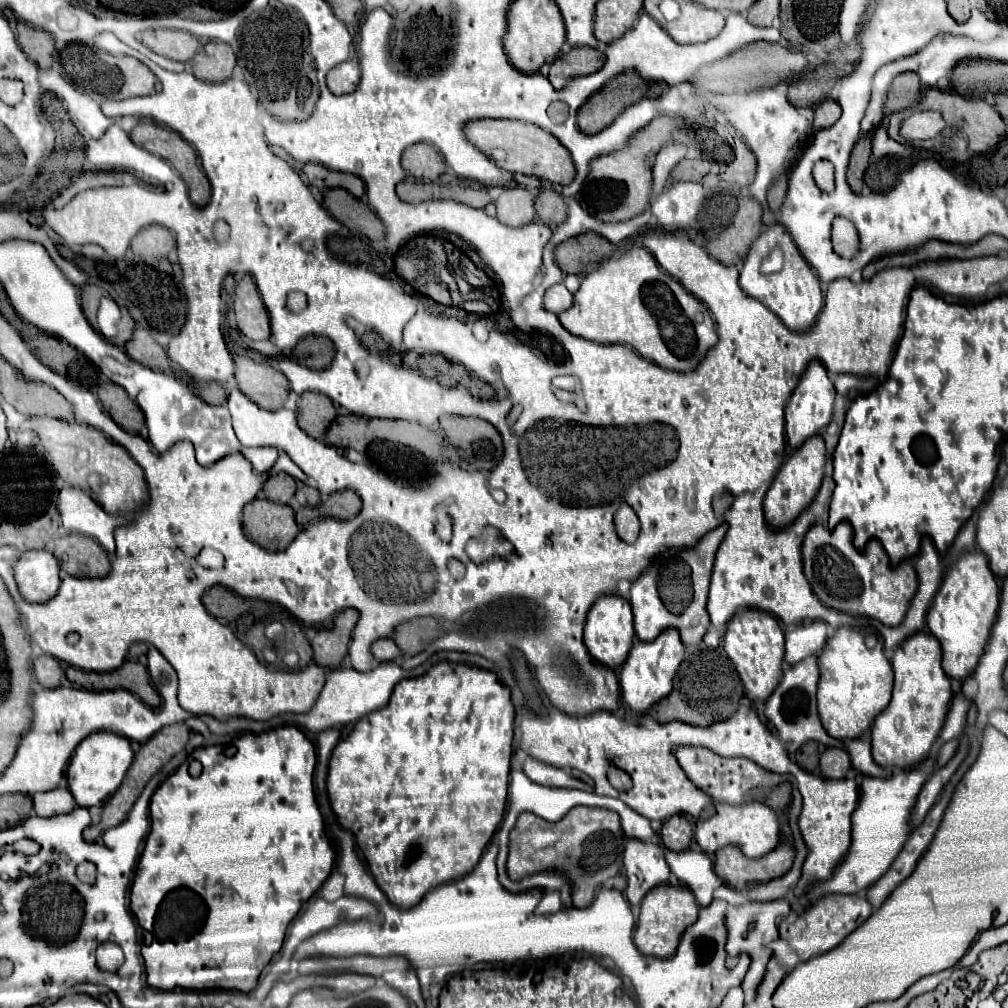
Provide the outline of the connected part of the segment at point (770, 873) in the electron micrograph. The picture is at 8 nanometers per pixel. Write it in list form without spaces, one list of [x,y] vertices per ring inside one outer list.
[[[781,836],[777,848],[761,858],[747,858],[737,846],[727,846],[715,852],[715,872],[719,878],[731,882],[735,888],[743,888],[747,882],[771,880],[783,876],[795,860],[793,842]]]

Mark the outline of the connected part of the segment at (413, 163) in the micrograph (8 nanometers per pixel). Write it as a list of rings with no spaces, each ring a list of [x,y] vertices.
[[[411,144],[401,158],[401,166],[407,174],[423,180],[437,182],[437,178],[447,170],[443,156],[429,144]]]

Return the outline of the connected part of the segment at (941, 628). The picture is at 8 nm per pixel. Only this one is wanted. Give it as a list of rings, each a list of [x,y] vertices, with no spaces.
[[[965,552],[945,572],[943,584],[927,612],[927,626],[943,648],[943,670],[951,678],[967,678],[987,644],[999,608],[999,586],[981,552]]]

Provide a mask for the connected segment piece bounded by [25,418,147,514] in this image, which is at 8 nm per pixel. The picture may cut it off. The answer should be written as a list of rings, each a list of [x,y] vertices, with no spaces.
[[[29,418],[25,424],[39,436],[45,458],[53,464],[55,472],[71,486],[89,492],[105,512],[133,512],[147,500],[143,470],[123,446],[109,440],[103,432],[81,422],[63,422],[59,418]]]

